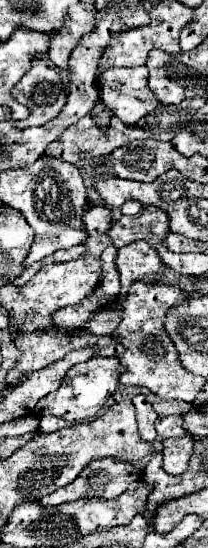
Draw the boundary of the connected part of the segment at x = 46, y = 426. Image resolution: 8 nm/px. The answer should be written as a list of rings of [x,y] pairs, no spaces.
[[[43,416],[41,424],[39,424],[39,430],[41,432],[53,432],[53,430],[69,428],[69,426],[73,426],[73,424],[67,422],[67,420],[61,420],[61,418],[55,418],[55,416]]]

